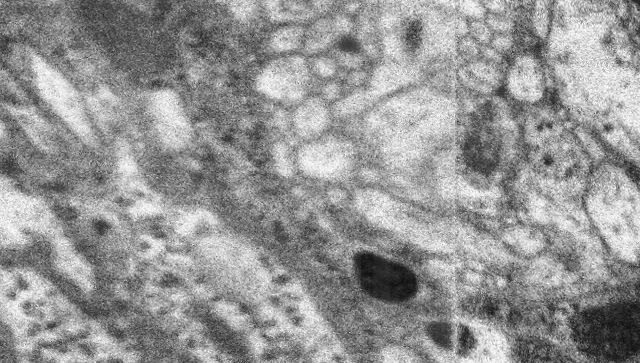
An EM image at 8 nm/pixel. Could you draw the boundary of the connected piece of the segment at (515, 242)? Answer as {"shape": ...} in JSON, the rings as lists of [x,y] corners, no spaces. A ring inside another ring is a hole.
{"shape":[[[518,223],[516,227],[510,225],[503,228],[498,238],[518,255],[526,255],[533,258],[538,253],[546,251],[550,247],[548,237],[543,229],[536,224]]]}

